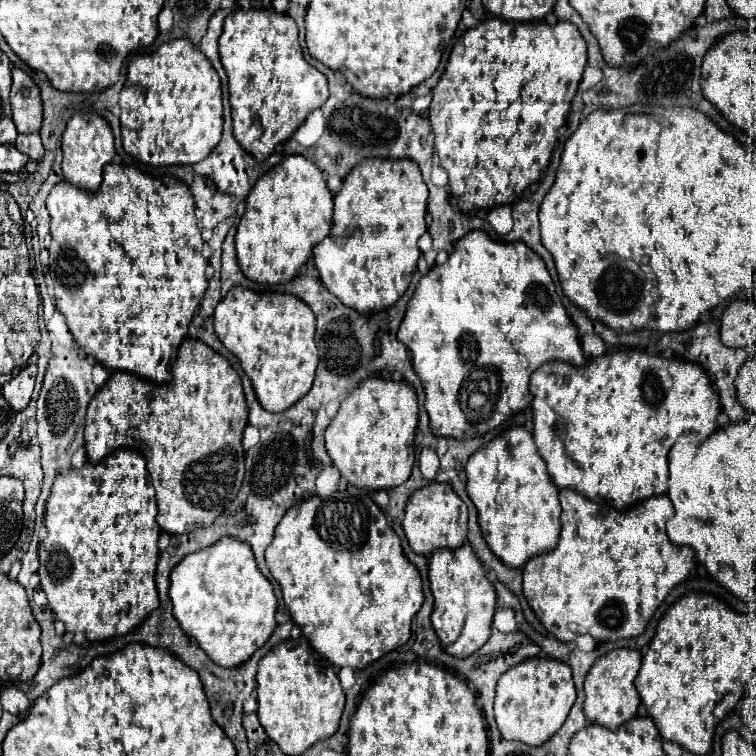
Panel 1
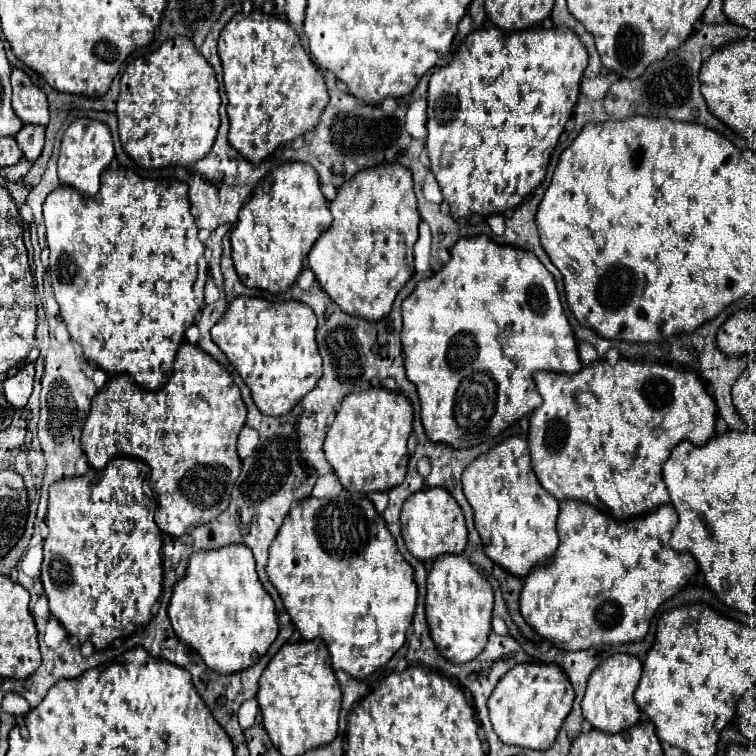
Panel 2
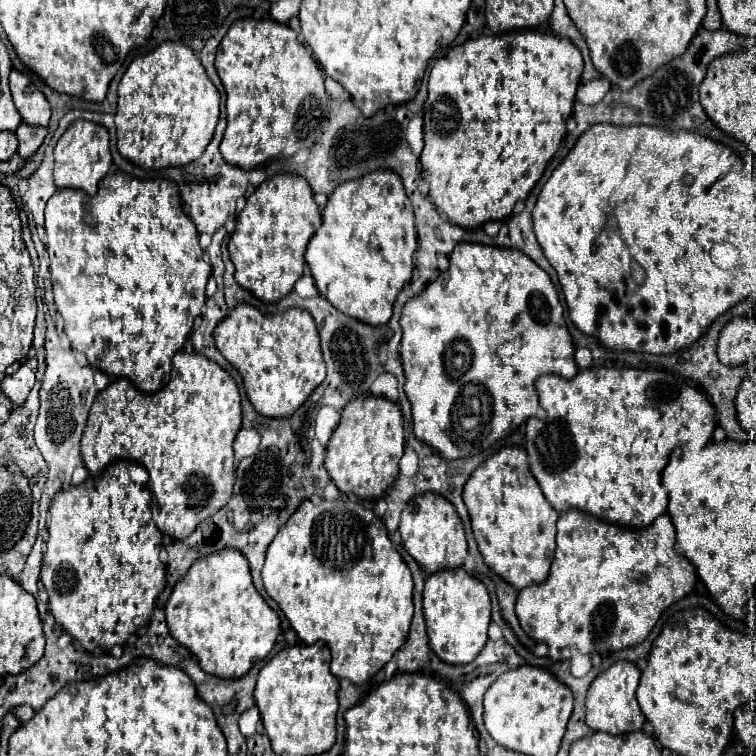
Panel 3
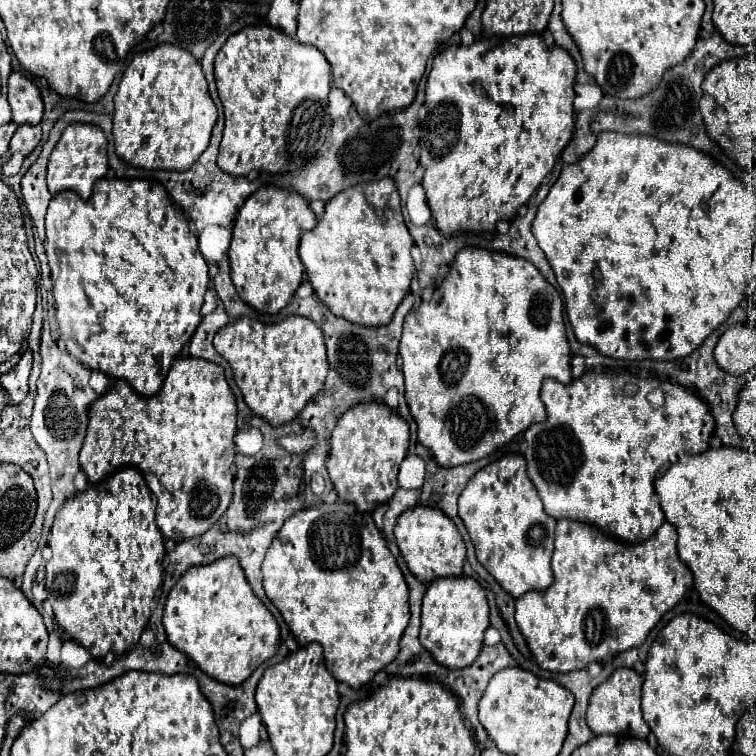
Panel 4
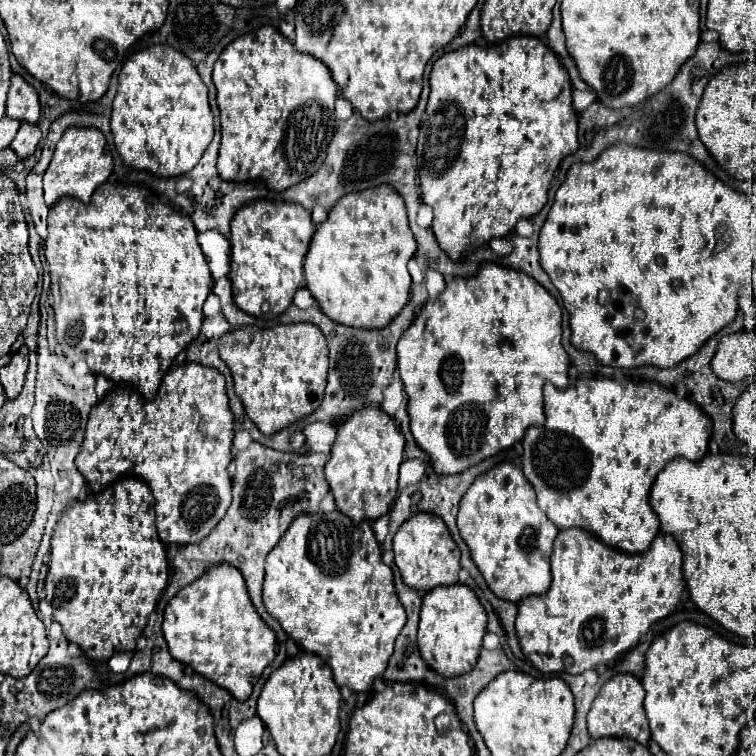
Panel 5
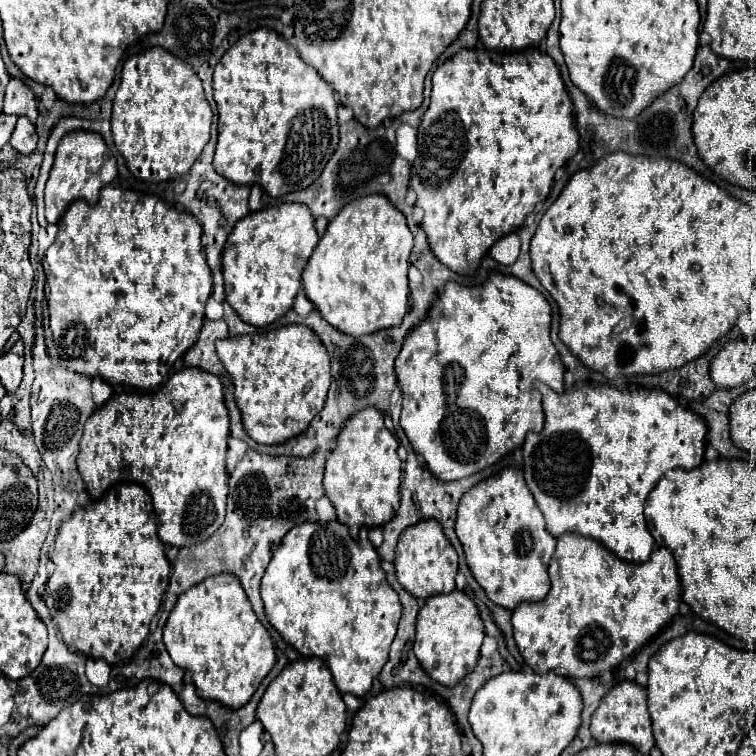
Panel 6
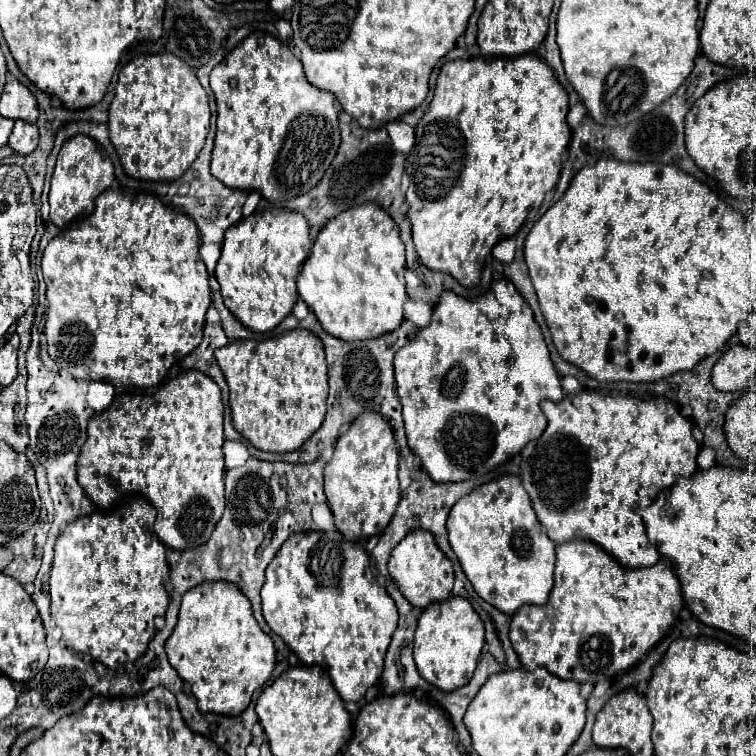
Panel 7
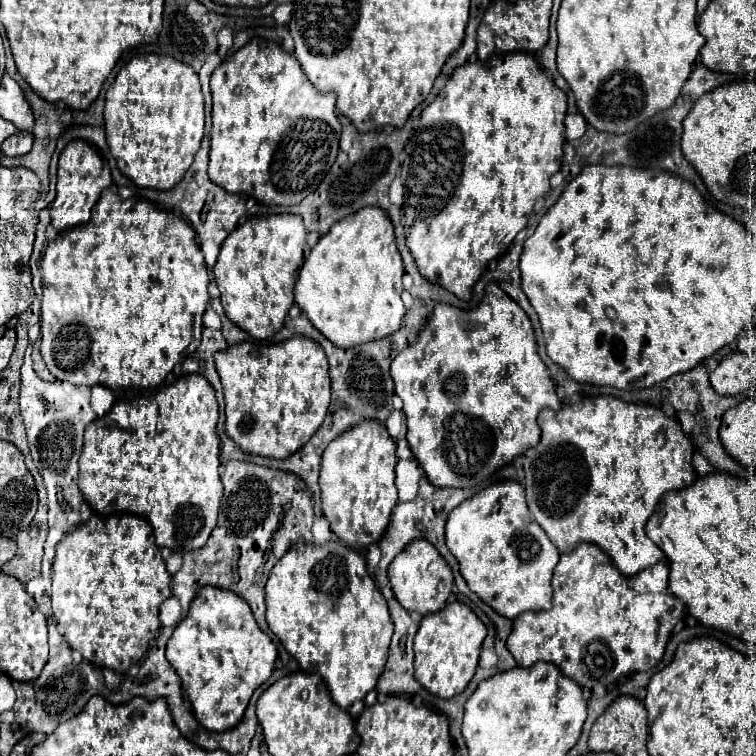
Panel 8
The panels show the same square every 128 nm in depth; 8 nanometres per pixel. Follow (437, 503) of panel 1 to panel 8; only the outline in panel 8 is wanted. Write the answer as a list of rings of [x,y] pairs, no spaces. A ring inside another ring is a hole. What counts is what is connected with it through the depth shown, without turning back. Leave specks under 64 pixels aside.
[[[416,540],[416,542],[408,544],[408,548],[404,548],[404,552],[400,552],[400,556],[396,556],[396,560],[392,560],[392,564],[388,568],[388,580],[392,584],[392,592],[394,592],[396,600],[400,602],[400,606],[406,608],[408,612],[416,612],[420,616],[442,610],[446,606],[448,596],[454,586],[450,566],[436,552],[436,548],[432,548],[432,544],[426,540]]]

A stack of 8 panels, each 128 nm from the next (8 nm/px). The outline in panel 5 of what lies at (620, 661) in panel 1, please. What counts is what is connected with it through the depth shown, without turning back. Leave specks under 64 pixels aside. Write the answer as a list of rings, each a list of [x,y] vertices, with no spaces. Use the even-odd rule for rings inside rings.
[[[618,674],[612,680],[608,680],[600,694],[596,696],[590,712],[588,712],[588,732],[592,738],[632,738],[640,742],[642,746],[648,746],[650,742],[650,726],[648,718],[642,706],[644,700],[644,688],[638,678],[632,674]]]

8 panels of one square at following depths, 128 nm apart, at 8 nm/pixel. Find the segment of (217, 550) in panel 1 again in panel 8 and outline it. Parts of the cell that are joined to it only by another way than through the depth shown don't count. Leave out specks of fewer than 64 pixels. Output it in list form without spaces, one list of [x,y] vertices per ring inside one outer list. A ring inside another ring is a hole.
[[[214,586],[200,588],[200,594],[192,602],[190,614],[176,626],[166,646],[166,658],[182,680],[182,688],[192,702],[192,712],[196,720],[210,732],[224,732],[228,728],[234,728],[242,720],[254,690],[270,678],[276,656],[278,652],[274,642],[258,628],[248,604],[238,594]]]

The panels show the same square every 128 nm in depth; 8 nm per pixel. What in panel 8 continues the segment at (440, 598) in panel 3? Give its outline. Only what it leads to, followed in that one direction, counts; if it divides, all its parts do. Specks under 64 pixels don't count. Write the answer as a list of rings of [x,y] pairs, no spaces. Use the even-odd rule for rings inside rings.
[[[450,602],[440,612],[424,616],[414,636],[416,680],[430,694],[440,696],[440,698],[452,698],[460,694],[476,672],[484,638],[486,638],[486,626],[462,602]]]

